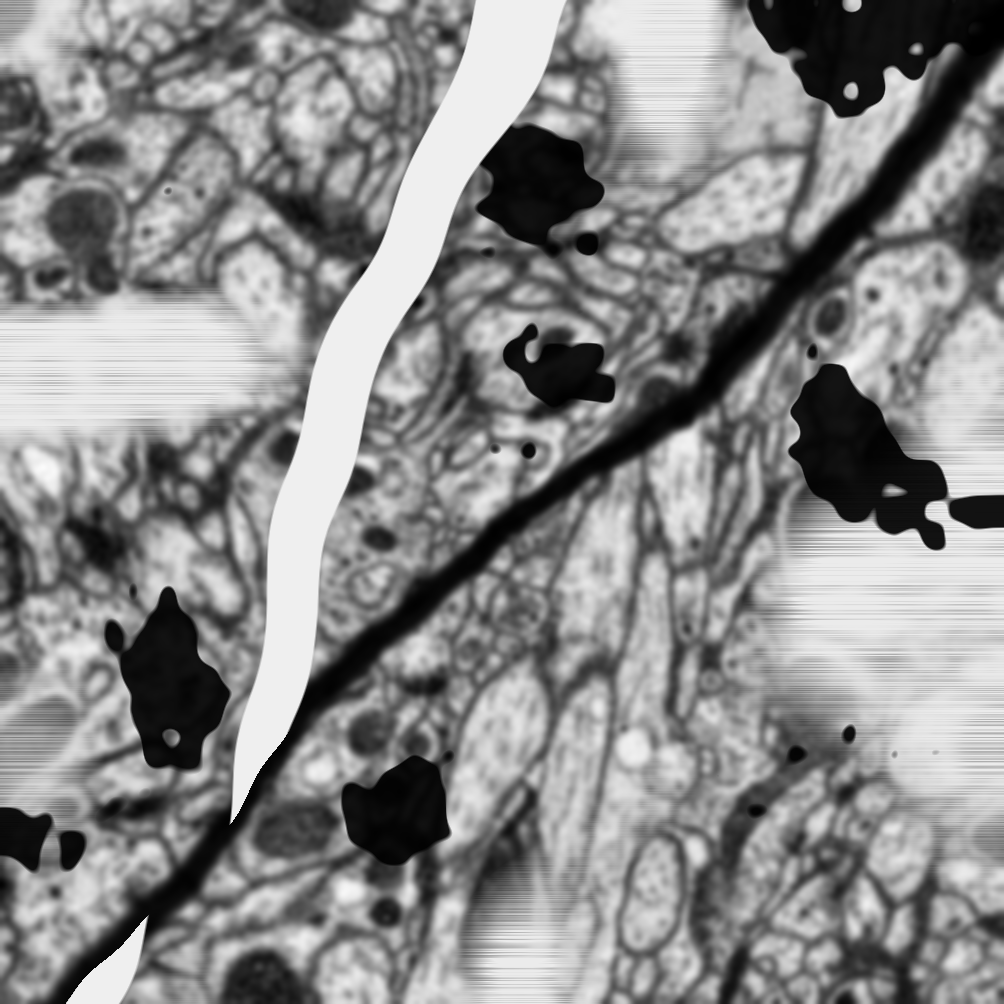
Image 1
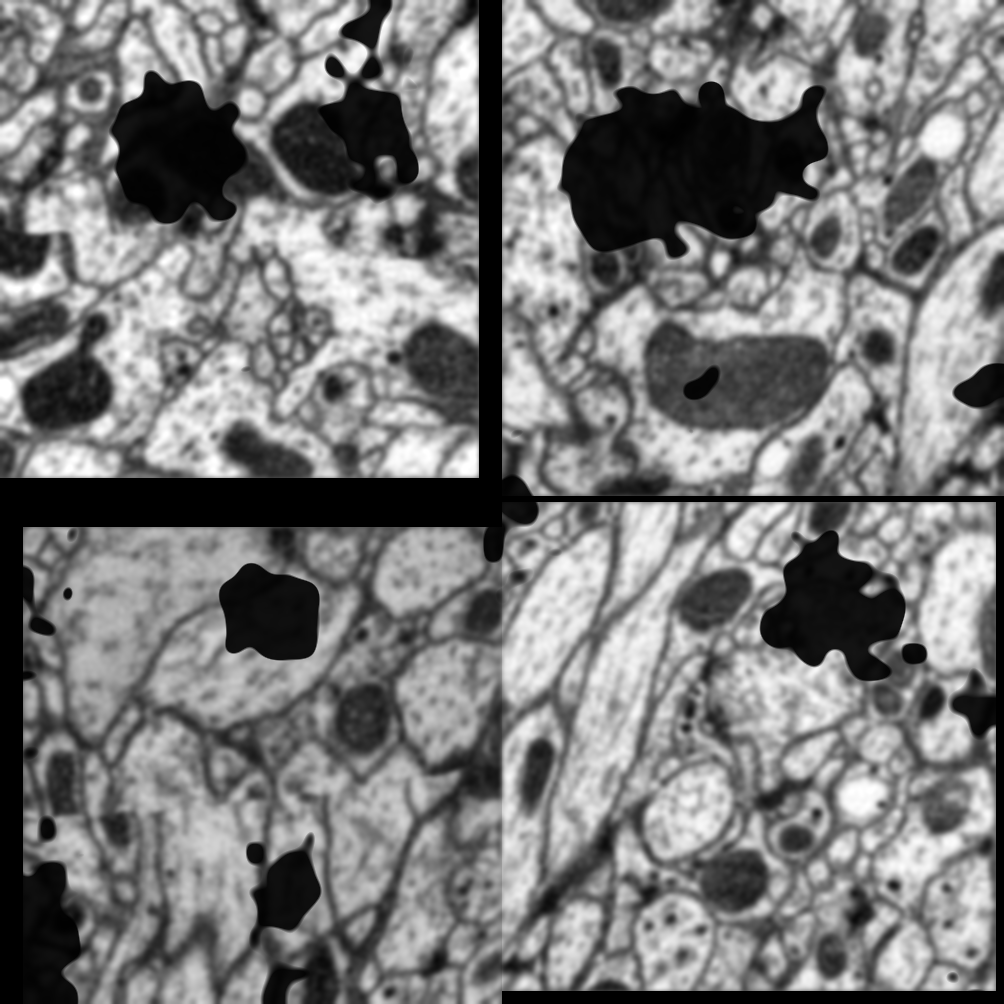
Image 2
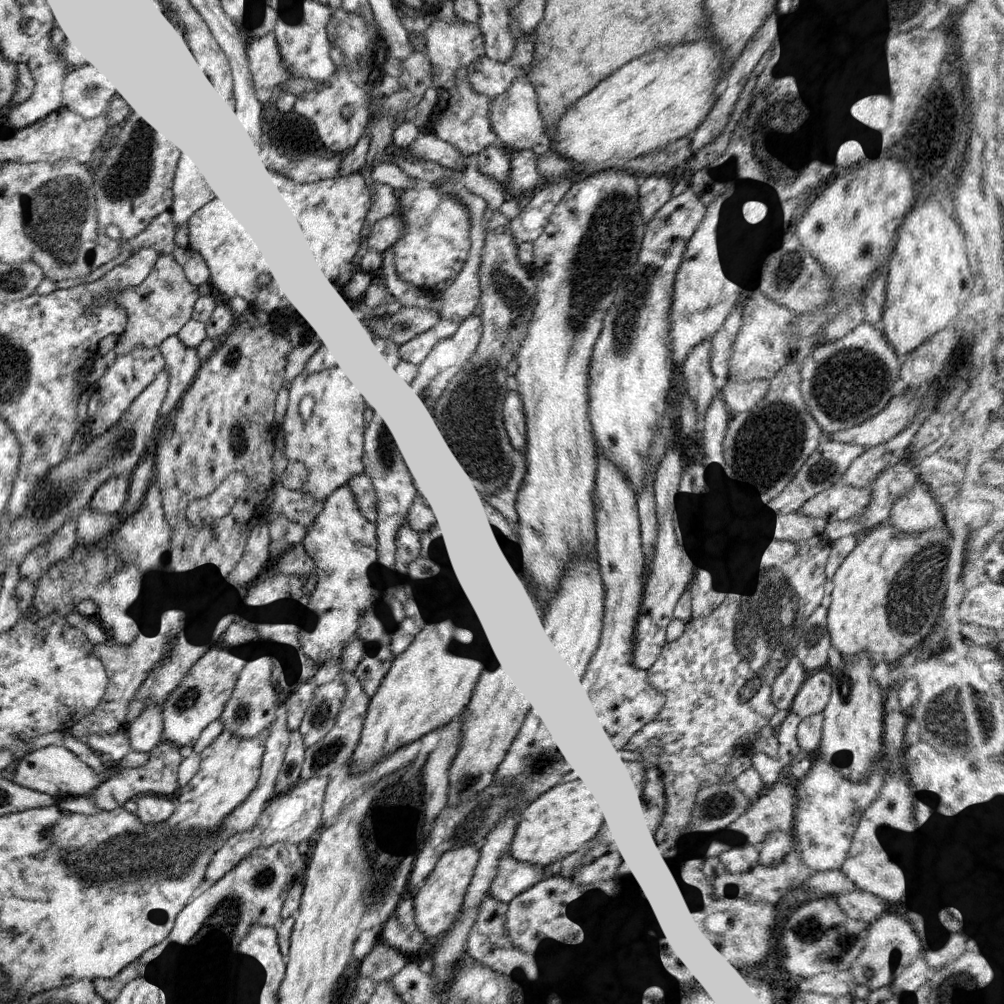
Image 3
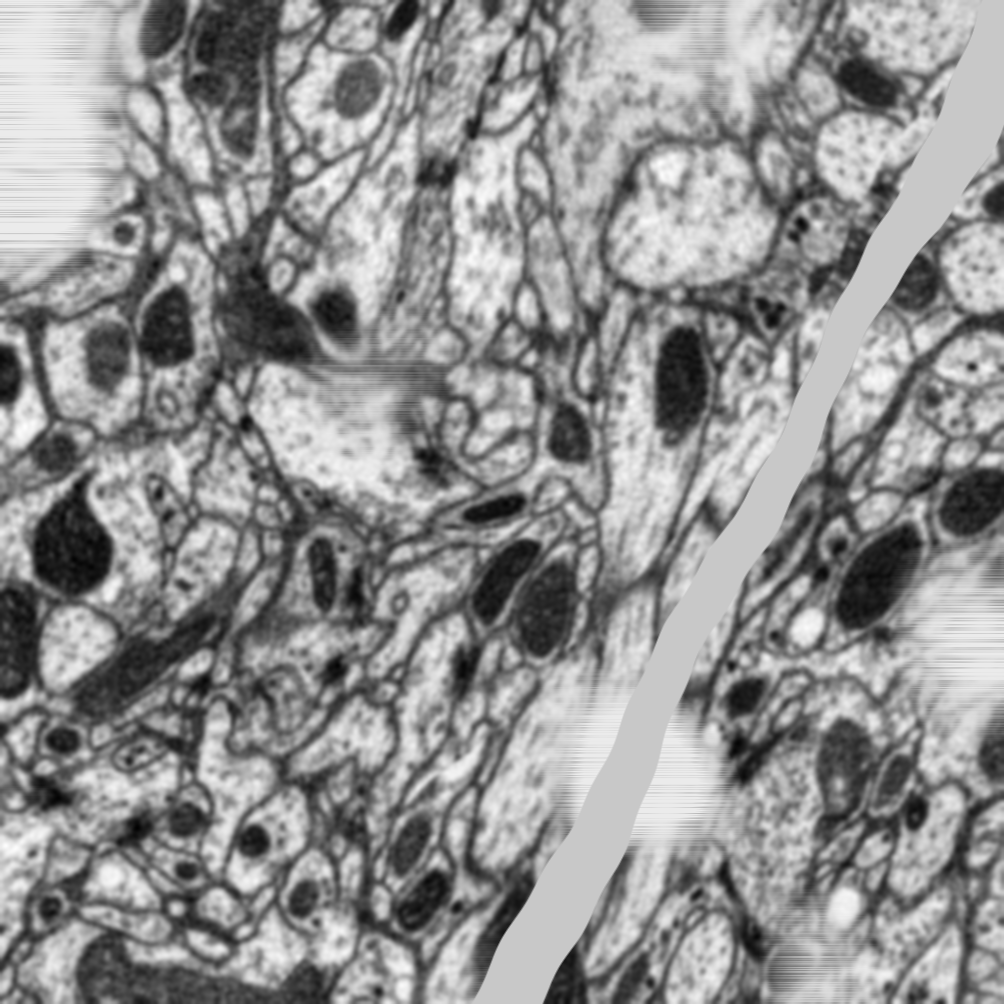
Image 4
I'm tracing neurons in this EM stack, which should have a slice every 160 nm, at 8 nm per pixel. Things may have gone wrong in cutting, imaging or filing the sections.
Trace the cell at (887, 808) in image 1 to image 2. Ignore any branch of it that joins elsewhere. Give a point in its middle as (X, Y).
(878, 746)

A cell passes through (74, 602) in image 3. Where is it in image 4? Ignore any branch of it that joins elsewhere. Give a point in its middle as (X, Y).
(236, 785)

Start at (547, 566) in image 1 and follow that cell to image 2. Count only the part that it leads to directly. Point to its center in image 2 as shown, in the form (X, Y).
(530, 551)

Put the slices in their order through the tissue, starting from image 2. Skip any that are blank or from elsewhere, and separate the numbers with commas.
2, 4, 3, 1

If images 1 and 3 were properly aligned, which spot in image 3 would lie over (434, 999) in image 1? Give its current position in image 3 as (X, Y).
(313, 957)

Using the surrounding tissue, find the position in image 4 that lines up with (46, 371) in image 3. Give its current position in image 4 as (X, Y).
(121, 567)

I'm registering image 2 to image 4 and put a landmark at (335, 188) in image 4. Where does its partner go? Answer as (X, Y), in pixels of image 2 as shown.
(302, 47)

